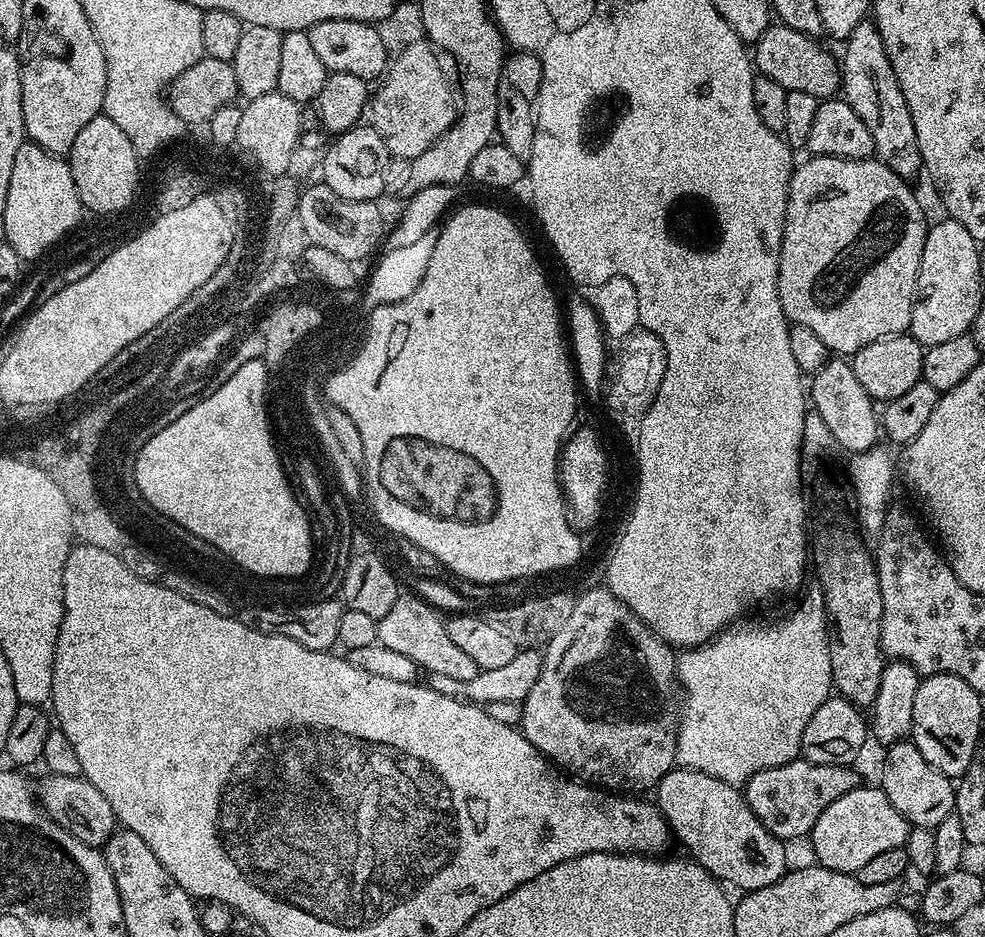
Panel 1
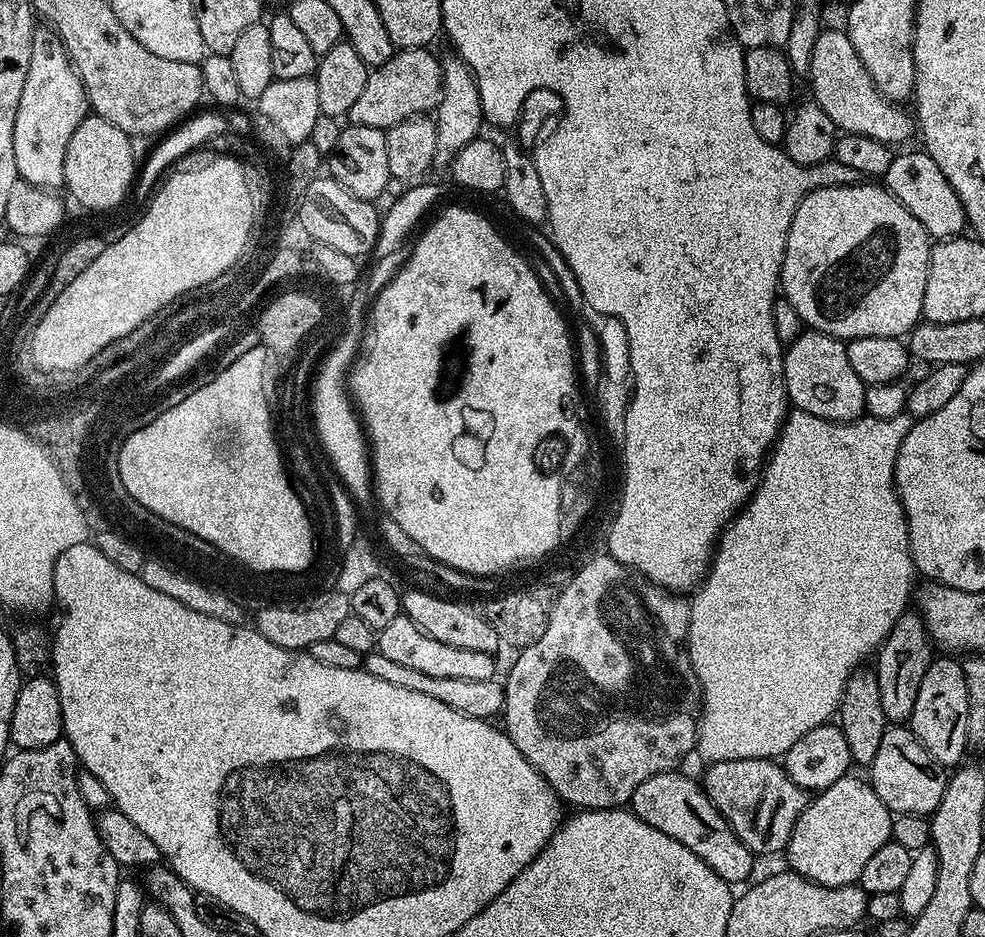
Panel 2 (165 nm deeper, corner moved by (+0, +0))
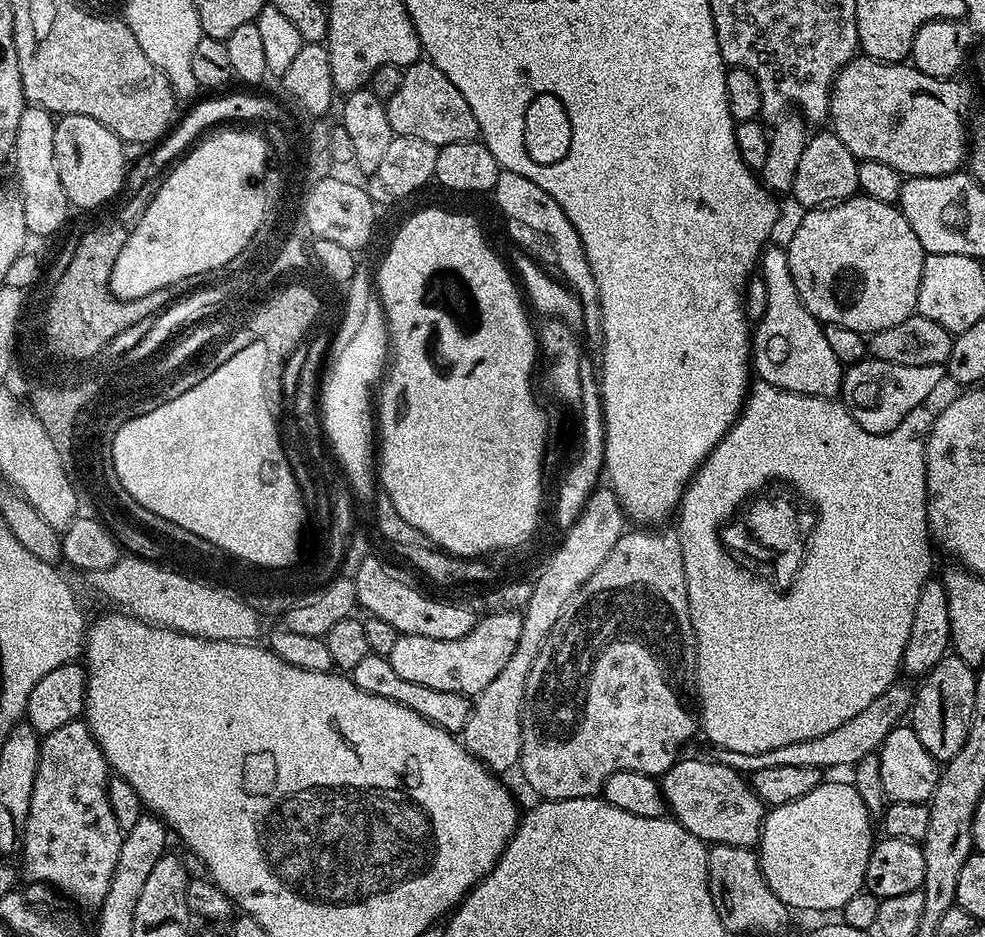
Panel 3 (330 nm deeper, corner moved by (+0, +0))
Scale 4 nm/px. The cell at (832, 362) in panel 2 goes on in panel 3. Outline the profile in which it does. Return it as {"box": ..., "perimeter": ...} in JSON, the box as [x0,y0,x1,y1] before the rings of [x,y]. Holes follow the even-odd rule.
{"box":[751,247,845,398],"perimeter":[[[765,247],[758,265],[759,279],[764,280],[766,286],[766,308],[754,328],[752,337],[751,367],[754,369],[761,381],[765,384],[773,384],[787,392],[802,394],[803,396],[822,396],[825,398],[836,398],[841,395],[844,386],[845,365],[834,358],[834,350],[826,342],[824,333],[825,325],[813,318],[810,310],[802,302],[798,294],[798,286],[794,286],[794,278],[790,274],[790,262],[788,253],[783,247]]]}

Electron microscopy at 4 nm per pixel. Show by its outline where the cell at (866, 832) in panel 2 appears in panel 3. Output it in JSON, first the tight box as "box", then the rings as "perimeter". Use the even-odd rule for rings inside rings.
{"box":[758,782,874,912],"perimeter":[[[821,782],[810,794],[802,794],[794,802],[772,808],[765,815],[764,828],[760,832],[758,855],[760,869],[774,894],[789,910],[805,908],[808,912],[832,912],[842,910],[854,894],[864,888],[866,862],[870,862],[874,835],[873,817],[868,815],[866,802],[858,794],[855,783],[828,784]]]}

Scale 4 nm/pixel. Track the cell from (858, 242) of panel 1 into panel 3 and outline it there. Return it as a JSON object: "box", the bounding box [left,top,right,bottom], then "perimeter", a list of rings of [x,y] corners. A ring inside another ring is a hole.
{"box":[786,194,926,334],"perimeter":[[[857,194],[839,204],[805,211],[803,215],[786,251],[794,286],[798,286],[798,294],[814,319],[825,326],[846,326],[846,330],[871,334],[898,326],[898,322],[906,322],[916,312],[926,253],[896,204]]]}

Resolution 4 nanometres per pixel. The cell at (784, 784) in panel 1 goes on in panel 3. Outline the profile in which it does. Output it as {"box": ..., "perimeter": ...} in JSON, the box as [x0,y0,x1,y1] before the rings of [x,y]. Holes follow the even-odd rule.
{"box":[658,758,766,848],"perimeter":[[[711,758],[684,759],[677,759],[676,764],[670,766],[670,770],[666,770],[658,780],[667,811],[673,812],[671,815],[675,823],[709,845],[729,844],[739,848],[759,845],[766,805],[752,789],[745,773],[716,764]]]}

